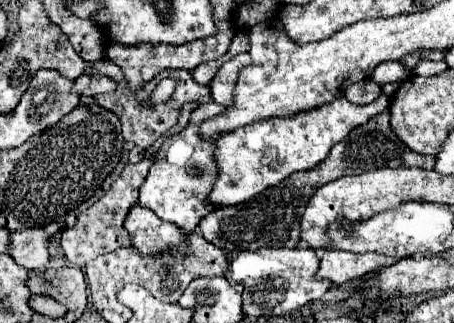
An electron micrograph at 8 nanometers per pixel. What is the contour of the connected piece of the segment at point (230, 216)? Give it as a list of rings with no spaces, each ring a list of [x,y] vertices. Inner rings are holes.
[[[384,111],[370,119],[366,125],[356,127],[350,131],[350,135],[344,139],[344,143],[336,143],[330,151],[330,155],[318,163],[316,167],[308,171],[298,171],[280,181],[276,187],[270,187],[262,191],[260,195],[254,195],[250,201],[222,207],[220,211],[212,211],[206,217],[200,219],[198,229],[206,241],[212,245],[234,251],[234,249],[258,249],[258,247],[296,247],[300,241],[300,219],[306,209],[308,199],[314,195],[314,191],[334,179],[340,179],[344,175],[360,175],[362,171],[380,169],[380,167],[418,167],[418,169],[434,169],[436,157],[424,157],[420,153],[410,151],[400,143],[400,139],[394,135],[388,123],[390,113]]]

